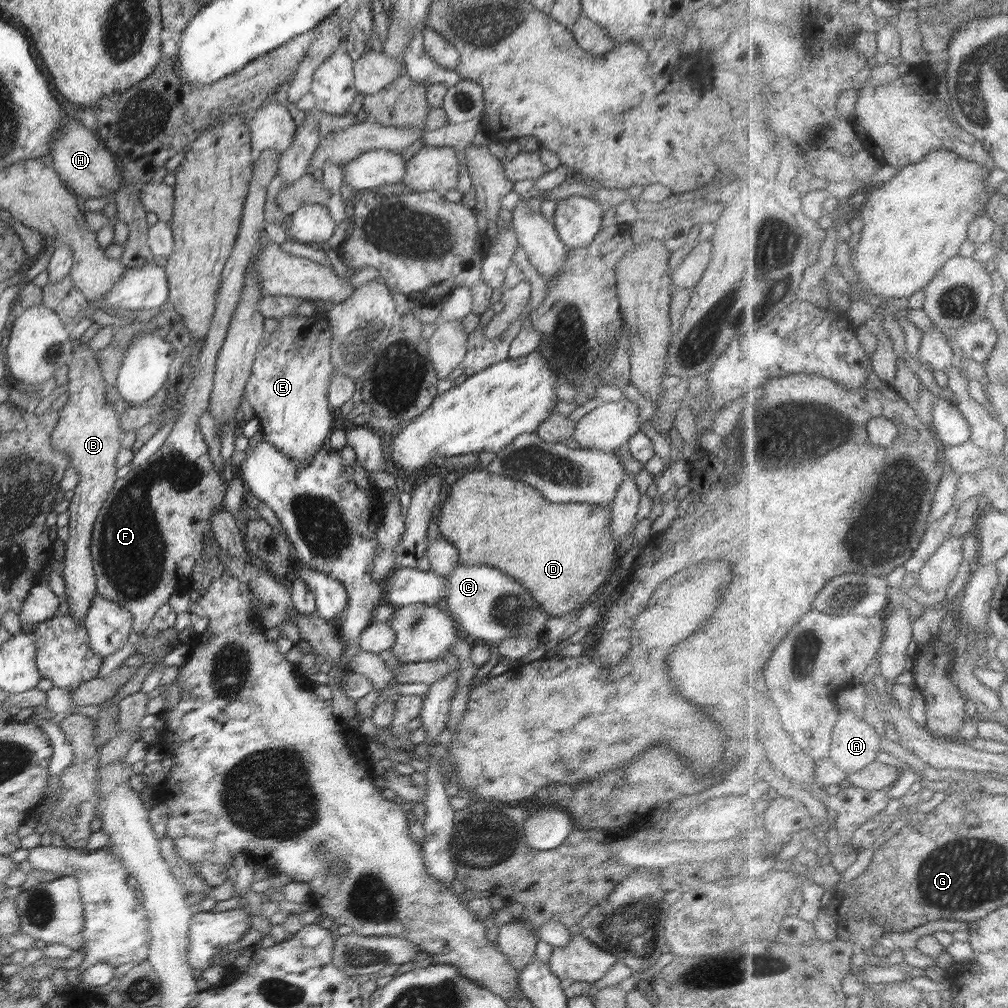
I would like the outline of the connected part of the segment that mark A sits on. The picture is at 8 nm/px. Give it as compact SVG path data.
M844 710L835 729L831 758L849 776L877 762L884 737L862 717Z

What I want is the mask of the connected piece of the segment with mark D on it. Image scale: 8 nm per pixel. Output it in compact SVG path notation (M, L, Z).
M483 470L467 473L452 484L447 493L446 502L435 520L441 534L458 550L460 563L490 564L498 568L522 584L550 617L570 616L611 574L617 560L614 550L618 542L610 528L612 514L608 505L548 502L539 490L526 482Z

